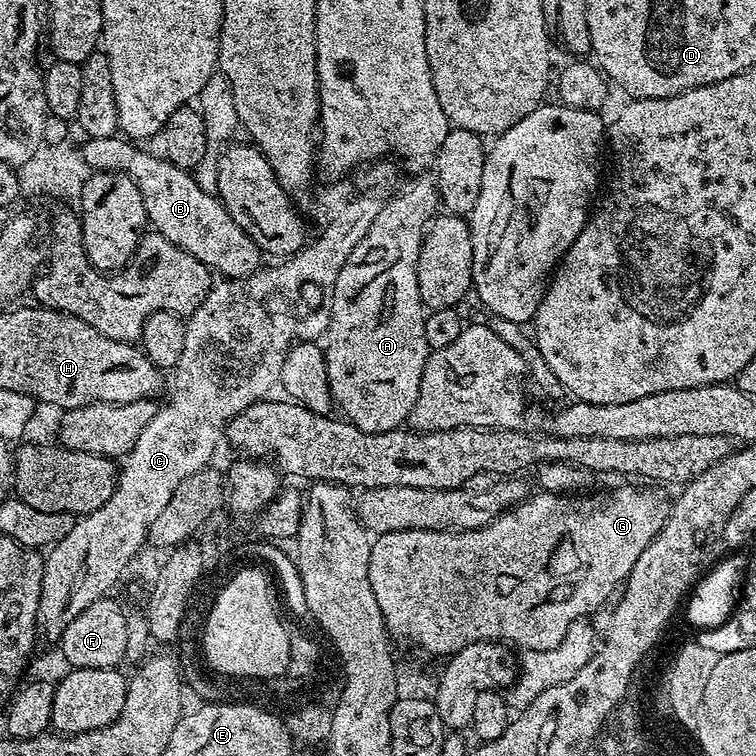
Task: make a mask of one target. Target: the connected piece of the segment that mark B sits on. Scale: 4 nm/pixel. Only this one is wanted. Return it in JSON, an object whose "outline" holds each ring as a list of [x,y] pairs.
{"outline":[[[115,135],[89,137],[80,148],[85,165],[95,171],[126,172],[138,186],[146,206],[149,225],[170,242],[182,246],[211,271],[227,279],[248,276],[262,264],[262,253],[256,243],[230,217],[225,206],[213,193],[202,190],[193,173],[174,166],[169,160],[136,148],[129,139]]]}

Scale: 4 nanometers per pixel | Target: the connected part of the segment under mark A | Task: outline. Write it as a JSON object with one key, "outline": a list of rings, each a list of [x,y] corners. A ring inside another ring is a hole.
{"outline":[[[431,175],[410,181],[393,200],[385,203],[370,230],[366,230],[362,242],[354,246],[354,254],[346,258],[346,266],[342,266],[332,287],[326,333],[328,344],[323,345],[328,381],[335,407],[344,411],[341,412],[343,419],[363,432],[397,431],[407,421],[414,402],[418,402],[422,370],[430,355],[424,325],[426,309],[418,294],[418,258],[424,230],[432,223],[440,207],[440,196]]]}

